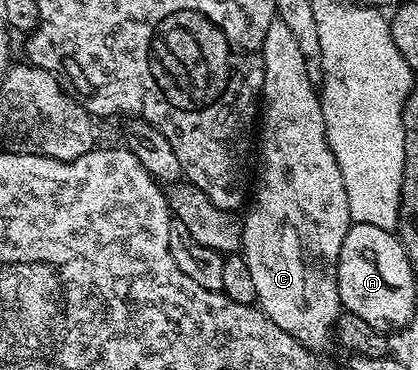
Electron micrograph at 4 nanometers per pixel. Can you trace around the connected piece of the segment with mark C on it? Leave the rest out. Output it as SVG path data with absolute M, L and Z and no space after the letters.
M278 21L271 23L265 33L263 42L263 93L261 96L261 125L267 128L263 136L263 155L267 158L267 172L258 180L259 192L254 192L253 202L250 204L251 212L247 219L242 220L243 224L243 245L241 256L248 265L249 272L252 273L253 284L256 286L256 297L258 306L289 337L293 337L302 347L306 347L312 353L320 353L327 346L332 346L335 334L335 323L341 314L341 304L339 302L339 282L337 281L337 269L339 268L339 254L341 245L345 241L345 233L351 228L351 214L349 213L349 197L345 197L345 181L341 181L341 169L333 157L333 153L327 144L327 126L323 120L323 104L320 92L316 84L309 81L309 73L305 73L305 57L301 57L301 49L297 45L297 40L293 37L293 32L288 26Z

